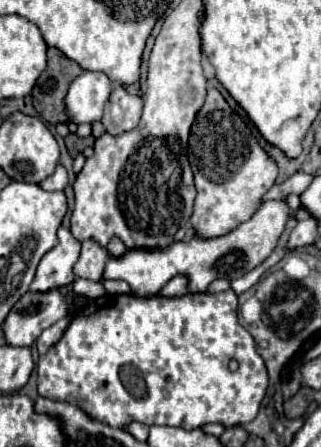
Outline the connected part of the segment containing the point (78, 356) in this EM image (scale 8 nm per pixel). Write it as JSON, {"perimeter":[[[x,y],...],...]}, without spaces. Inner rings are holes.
{"perimeter":[[[225,290],[225,292],[203,292],[203,294],[185,294],[185,296],[177,296],[177,298],[167,298],[167,296],[135,296],[135,294],[119,294],[119,296],[111,296],[105,294],[101,298],[91,300],[83,310],[79,310],[75,314],[75,318],[71,320],[69,328],[65,330],[63,338],[51,346],[37,362],[37,390],[43,398],[51,398],[51,400],[61,400],[61,402],[69,402],[69,404],[77,404],[81,406],[87,414],[91,414],[91,418],[99,420],[99,422],[107,422],[113,428],[123,428],[129,422],[137,420],[143,424],[157,424],[157,426],[179,426],[179,428],[201,428],[209,422],[221,422],[225,426],[233,426],[233,424],[247,424],[257,416],[259,410],[259,402],[263,400],[267,388],[267,370],[263,364],[263,358],[257,354],[255,350],[255,342],[251,338],[251,334],[239,324],[237,320],[237,296],[233,290]],[[237,360],[239,362],[239,370],[231,372],[229,370],[229,362]]]}

